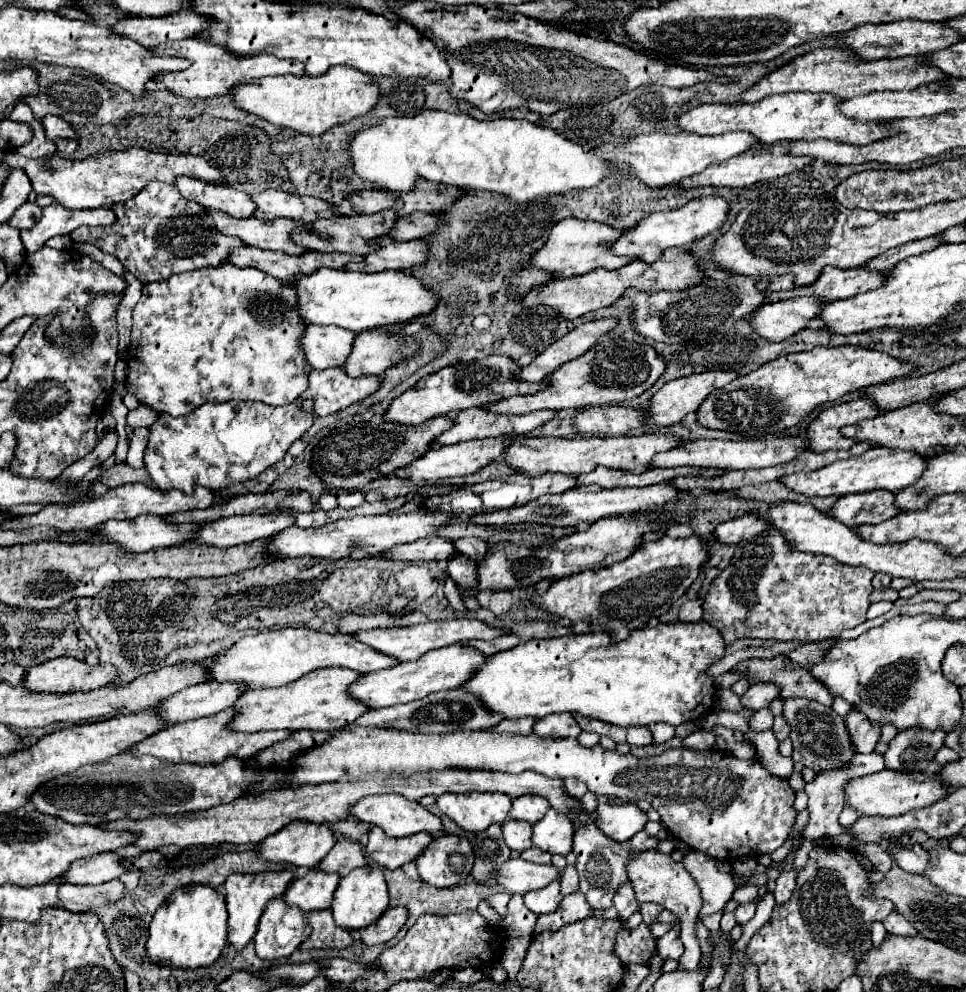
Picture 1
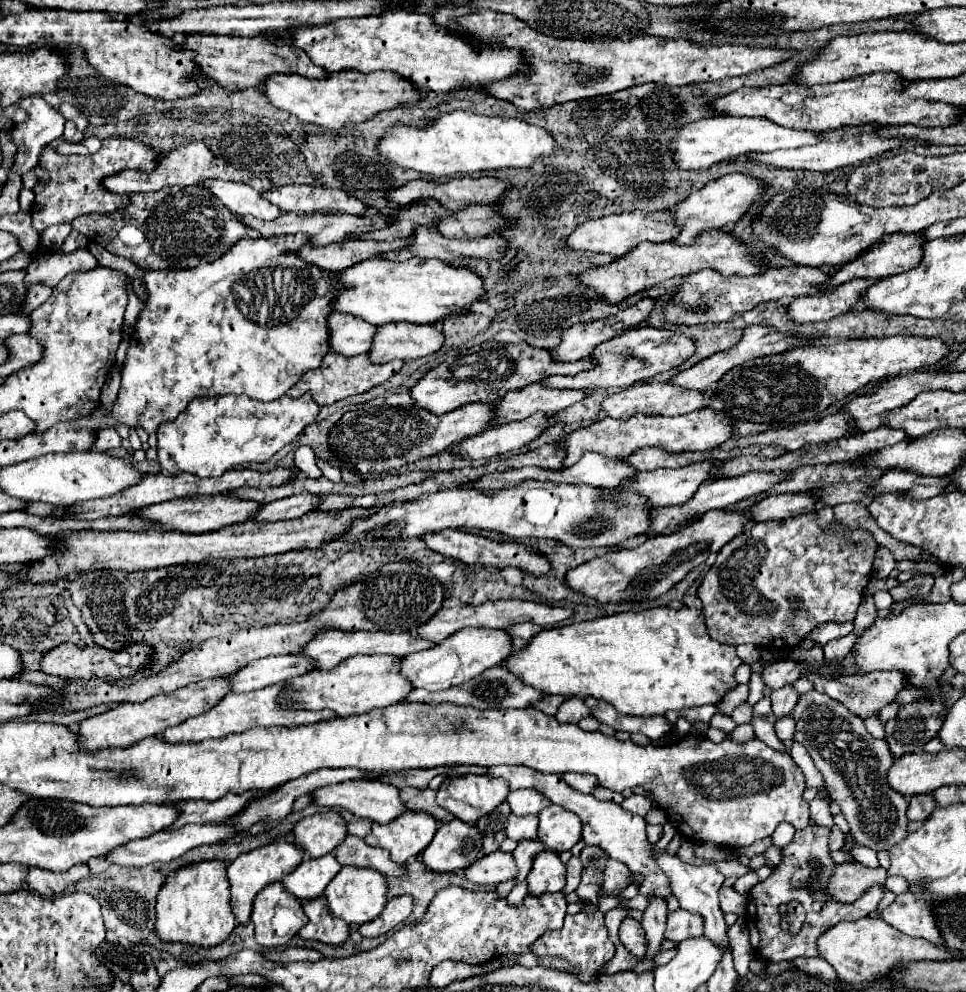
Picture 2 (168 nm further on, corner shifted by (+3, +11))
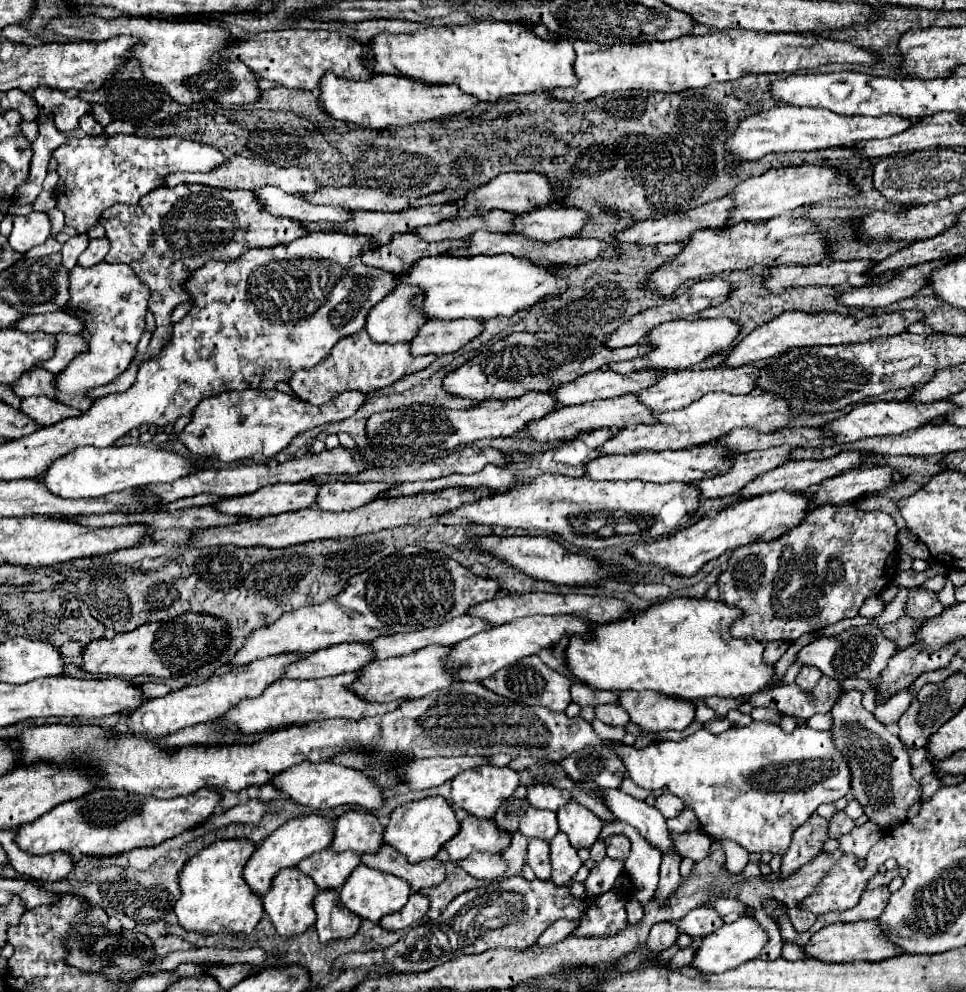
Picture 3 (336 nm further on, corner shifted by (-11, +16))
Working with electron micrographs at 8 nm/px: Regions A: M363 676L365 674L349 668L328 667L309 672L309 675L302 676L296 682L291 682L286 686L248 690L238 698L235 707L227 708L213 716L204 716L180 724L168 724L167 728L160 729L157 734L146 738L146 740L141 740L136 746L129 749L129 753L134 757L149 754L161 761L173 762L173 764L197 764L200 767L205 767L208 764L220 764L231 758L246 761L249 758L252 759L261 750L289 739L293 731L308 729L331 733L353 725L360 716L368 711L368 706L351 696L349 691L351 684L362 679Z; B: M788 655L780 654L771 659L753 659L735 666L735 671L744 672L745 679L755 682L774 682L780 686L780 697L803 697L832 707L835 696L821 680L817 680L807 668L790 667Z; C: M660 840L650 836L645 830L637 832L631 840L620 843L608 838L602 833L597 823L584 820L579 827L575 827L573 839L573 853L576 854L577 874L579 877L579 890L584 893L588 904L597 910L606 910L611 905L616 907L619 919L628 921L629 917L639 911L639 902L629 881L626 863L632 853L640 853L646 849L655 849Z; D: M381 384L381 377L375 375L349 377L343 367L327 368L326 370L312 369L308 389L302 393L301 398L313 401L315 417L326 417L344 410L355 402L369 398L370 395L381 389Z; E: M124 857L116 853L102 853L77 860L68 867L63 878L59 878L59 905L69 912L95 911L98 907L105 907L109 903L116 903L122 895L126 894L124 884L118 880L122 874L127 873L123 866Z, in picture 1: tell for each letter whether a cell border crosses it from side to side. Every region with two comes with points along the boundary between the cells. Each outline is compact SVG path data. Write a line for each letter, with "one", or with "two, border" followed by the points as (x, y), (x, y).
A: two, border (235, 707), (236, 714), (228, 725), (232, 729), (252, 732), (286, 728), (291, 732)
B: one
C: two, border (628, 881), (624, 882), (615, 892), (612, 898), (613, 904)
D: one
E: two, border (117, 879), (113, 878), (94, 884), (70, 883), (68, 881), (61, 881), (59, 883)

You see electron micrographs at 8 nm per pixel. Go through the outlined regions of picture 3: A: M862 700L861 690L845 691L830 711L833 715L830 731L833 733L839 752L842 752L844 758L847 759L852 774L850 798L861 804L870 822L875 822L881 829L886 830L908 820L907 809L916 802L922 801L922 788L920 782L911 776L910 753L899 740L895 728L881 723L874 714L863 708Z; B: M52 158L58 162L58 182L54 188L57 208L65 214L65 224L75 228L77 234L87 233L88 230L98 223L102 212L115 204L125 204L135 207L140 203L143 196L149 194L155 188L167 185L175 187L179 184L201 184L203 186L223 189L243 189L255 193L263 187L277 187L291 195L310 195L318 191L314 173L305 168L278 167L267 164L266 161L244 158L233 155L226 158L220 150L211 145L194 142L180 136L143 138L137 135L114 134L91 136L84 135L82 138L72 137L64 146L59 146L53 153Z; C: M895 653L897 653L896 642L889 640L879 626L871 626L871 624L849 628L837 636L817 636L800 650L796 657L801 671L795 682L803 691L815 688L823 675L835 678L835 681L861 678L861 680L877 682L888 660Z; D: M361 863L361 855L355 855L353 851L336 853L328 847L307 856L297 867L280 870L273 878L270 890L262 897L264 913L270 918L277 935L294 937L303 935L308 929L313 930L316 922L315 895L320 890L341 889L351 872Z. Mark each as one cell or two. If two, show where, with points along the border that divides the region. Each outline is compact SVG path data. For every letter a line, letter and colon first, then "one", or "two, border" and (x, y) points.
A: one
B: two, border (226, 158), (224, 164), (211, 171), (173, 172), (164, 180), (165, 184)
C: two, border (801, 667), (804, 664), (814, 665), (824, 674)
D: two, border (296, 867), (312, 880), (318, 890)

